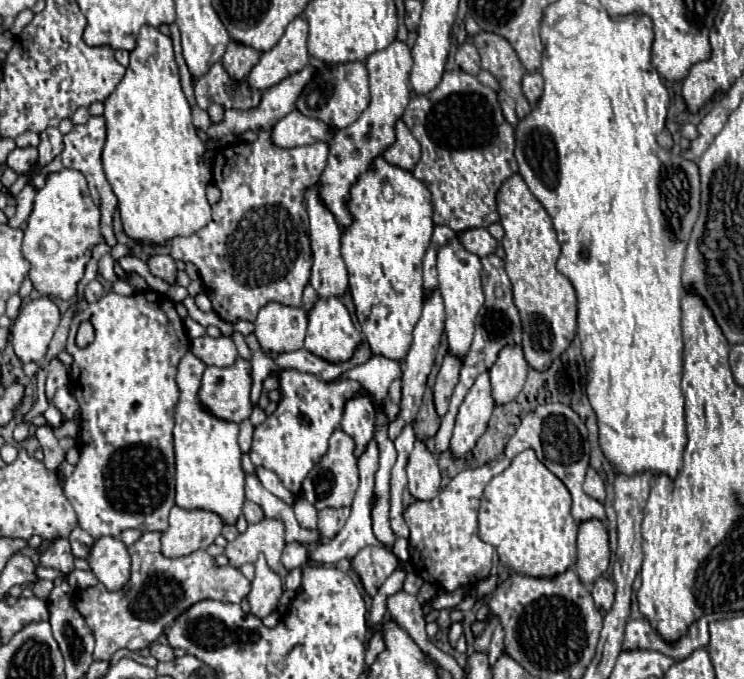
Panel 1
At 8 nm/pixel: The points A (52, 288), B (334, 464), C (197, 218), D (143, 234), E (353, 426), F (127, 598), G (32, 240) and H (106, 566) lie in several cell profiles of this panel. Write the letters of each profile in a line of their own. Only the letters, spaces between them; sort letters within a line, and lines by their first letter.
A G
B
C D
E
F
H

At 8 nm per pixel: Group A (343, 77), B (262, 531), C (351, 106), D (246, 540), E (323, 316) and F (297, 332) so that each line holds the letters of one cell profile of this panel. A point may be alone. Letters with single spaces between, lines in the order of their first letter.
A C
B D
E
F

